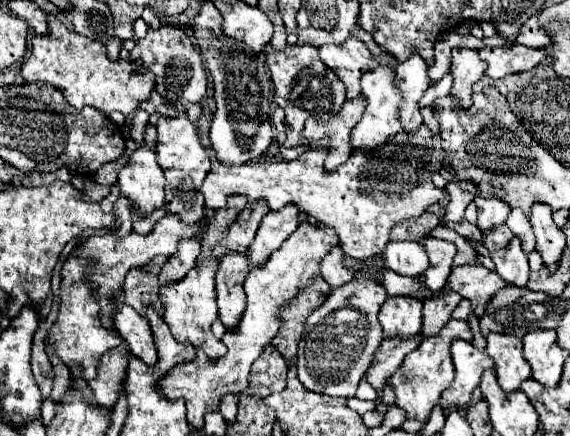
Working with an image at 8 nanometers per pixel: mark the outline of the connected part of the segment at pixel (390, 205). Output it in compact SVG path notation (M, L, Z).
M426 124L414 134L400 132L388 146L376 152L352 154L348 162L330 174L324 172L324 158L326 148L306 150L304 162L252 162L244 166L222 166L214 162L202 184L206 208L224 208L226 198L232 194L246 194L248 202L266 200L272 210L294 204L300 212L332 226L340 236L340 248L346 256L366 260L382 254L394 224L418 218L444 198L444 190L432 184L432 174L442 168L444 150L440 140L432 138Z

